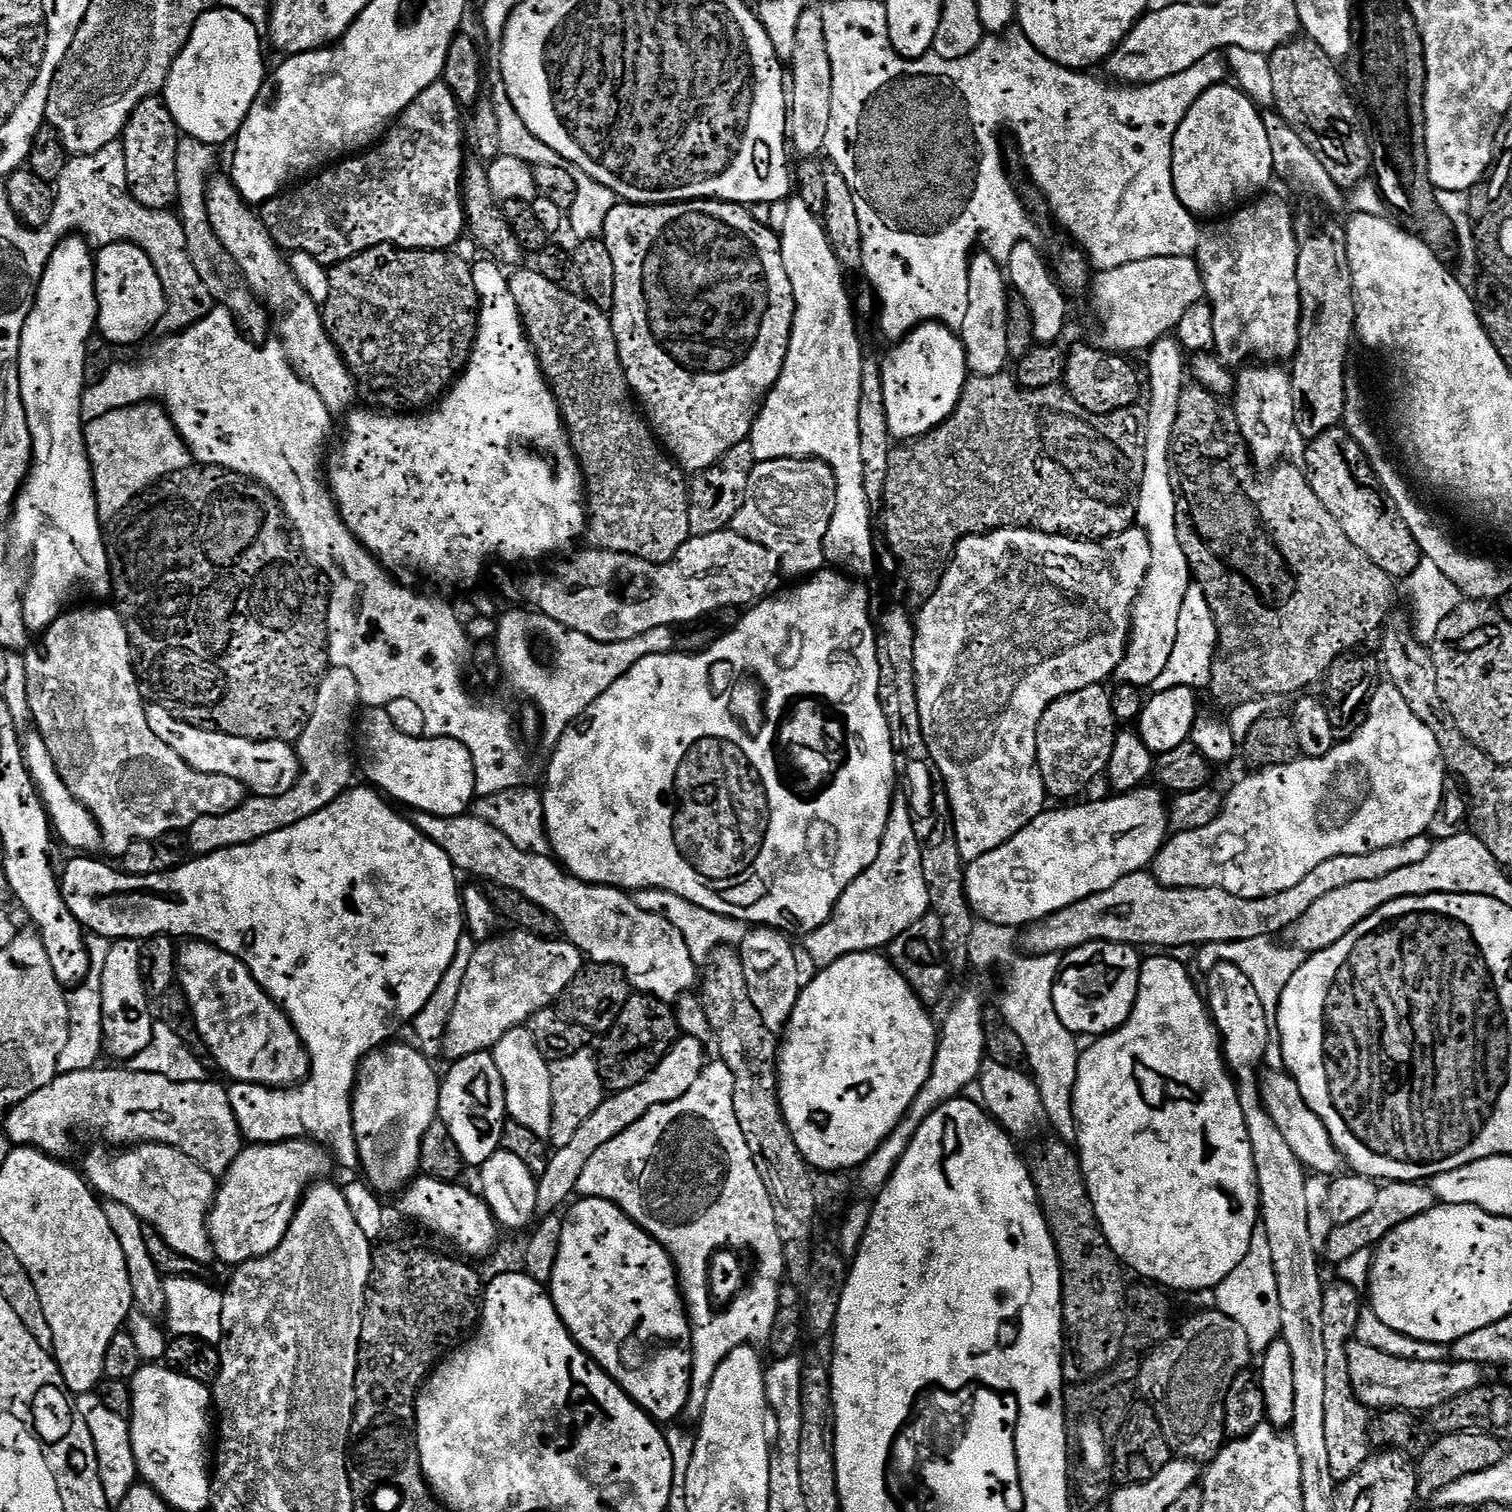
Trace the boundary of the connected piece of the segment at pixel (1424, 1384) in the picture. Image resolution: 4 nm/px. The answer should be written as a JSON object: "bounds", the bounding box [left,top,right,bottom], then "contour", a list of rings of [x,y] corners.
{"bounds":[1346,1338,1486,1414],"contour":[[[1355,1338],[1348,1343],[1346,1351],[1354,1394],[1369,1410],[1397,1408],[1399,1412],[1427,1414],[1434,1406],[1442,1406],[1442,1402],[1450,1402],[1450,1398],[1458,1398],[1458,1394],[1466,1394],[1466,1390],[1479,1388],[1486,1380],[1485,1369],[1474,1362],[1448,1358],[1407,1360],[1386,1354]]]}

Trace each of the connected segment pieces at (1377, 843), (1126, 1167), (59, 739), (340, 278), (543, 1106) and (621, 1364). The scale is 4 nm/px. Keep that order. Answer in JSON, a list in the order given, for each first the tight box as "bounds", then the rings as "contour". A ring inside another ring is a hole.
[{"bounds":[1150,682,1446,898],"contour":[[[1384,682],[1373,691],[1366,704],[1366,715],[1359,721],[1358,727],[1347,738],[1341,739],[1322,758],[1297,758],[1282,766],[1270,766],[1251,773],[1245,780],[1240,780],[1232,788],[1232,793],[1223,797],[1223,808],[1210,826],[1202,826],[1202,830],[1177,832],[1165,843],[1160,853],[1150,865],[1150,871],[1164,888],[1221,888],[1238,898],[1262,898],[1270,894],[1278,894],[1282,890],[1290,890],[1290,886],[1298,886],[1310,870],[1322,866],[1322,862],[1330,862],[1330,858],[1342,858],[1346,854],[1370,854],[1374,850],[1386,850],[1386,846],[1398,846],[1402,842],[1410,842],[1410,838],[1425,835],[1434,822],[1434,814],[1442,802],[1446,769],[1442,750],[1438,746],[1438,738],[1430,734],[1430,726],[1415,716],[1414,710],[1406,706],[1402,694],[1392,683]]]},{"bounds":[1074,954,1260,1292],"contour":[[[1152,954],[1140,966],[1138,994],[1130,1018],[1119,1028],[1106,1036],[1093,1039],[1087,1049],[1081,1051],[1078,1074],[1074,1086],[1074,1118],[1076,1119],[1076,1142],[1080,1165],[1088,1196],[1096,1211],[1100,1228],[1106,1234],[1114,1254],[1125,1269],[1137,1272],[1139,1279],[1151,1282],[1165,1290],[1176,1292],[1204,1292],[1215,1290],[1246,1258],[1250,1242],[1260,1219],[1260,1191],[1254,1170],[1254,1154],[1250,1150],[1250,1134],[1246,1134],[1246,1118],[1242,1118],[1242,1106],[1236,1093],[1237,1081],[1230,1071],[1222,1051],[1220,1033],[1208,1011],[1205,997],[1192,981],[1189,965],[1170,958],[1167,954]]]},{"bounds":[24,606,246,858],"contour":[[[112,606],[109,608],[79,608],[65,611],[64,615],[56,619],[39,637],[39,640],[41,639],[40,649],[37,652],[29,651],[27,653],[29,656],[28,661],[24,664],[24,684],[28,687],[28,708],[32,711],[33,718],[36,719],[35,729],[46,742],[46,750],[50,750],[62,782],[66,782],[68,789],[76,796],[77,802],[84,806],[96,820],[96,824],[100,827],[103,847],[112,849],[115,857],[120,858],[129,849],[130,844],[136,840],[159,841],[169,834],[176,834],[188,829],[194,822],[198,822],[198,818],[226,814],[244,803],[246,789],[242,782],[238,782],[234,778],[226,778],[222,774],[206,774],[194,770],[185,760],[178,758],[178,754],[174,754],[174,750],[170,750],[170,746],[166,746],[166,742],[162,742],[162,738],[158,738],[158,734],[154,734],[152,723],[148,721],[146,700],[138,683],[138,669],[134,663],[132,643],[119,611]]]},{"bounds":[322,244,480,410],"contour":[[[380,244],[327,269],[329,298],[322,306],[324,324],[353,376],[361,385],[369,384],[380,395],[385,409],[399,409],[396,408],[399,404],[409,404],[412,410],[427,409],[452,387],[472,354],[478,331],[476,311],[480,307],[480,297],[476,295],[472,264],[454,253],[452,250],[413,250]]]},{"bounds":[490,1026,552,1138],"contour":[[[521,1026],[502,1034],[502,1038],[490,1049],[498,1074],[502,1074],[504,1097],[508,1116],[517,1120],[526,1130],[547,1138],[552,1125],[552,1099],[550,1098],[550,1061],[538,1050],[534,1034]]]},{"bounds":[550,1196,692,1422],"contour":[[[586,1196],[577,1199],[563,1213],[564,1225],[562,1226],[562,1242],[558,1242],[558,1262],[554,1262],[554,1274],[550,1285],[550,1295],[566,1330],[575,1340],[576,1344],[591,1356],[608,1377],[622,1389],[628,1397],[637,1404],[644,1412],[648,1413],[653,1420],[665,1422],[676,1422],[679,1416],[685,1415],[688,1406],[688,1395],[692,1389],[692,1326],[688,1322],[688,1310],[680,1291],[680,1281],[676,1275],[676,1267],[672,1264],[670,1254],[654,1239],[646,1230],[642,1230],[619,1208],[614,1202]]]}]

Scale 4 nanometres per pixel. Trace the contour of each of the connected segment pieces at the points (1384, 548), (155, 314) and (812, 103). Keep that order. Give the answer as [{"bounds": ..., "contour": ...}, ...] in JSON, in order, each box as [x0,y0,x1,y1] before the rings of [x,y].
[{"bounds":[1302,426,1422,576],"contour":[[[1337,426],[1307,441],[1306,447],[1302,467],[1310,490],[1314,490],[1318,502],[1334,514],[1346,538],[1350,538],[1350,542],[1354,542],[1354,546],[1358,546],[1358,550],[1362,550],[1362,554],[1366,554],[1366,558],[1370,558],[1370,562],[1374,562],[1374,566],[1381,568],[1387,576],[1411,576],[1422,559],[1420,547],[1414,534],[1410,534],[1410,526],[1402,522],[1396,503],[1377,484],[1376,471],[1356,439],[1347,428]]]},{"bounds":[94,242,168,346],"contour":[[[127,242],[122,244],[105,244],[95,253],[94,259],[96,261],[96,323],[98,325],[98,332],[101,337],[109,345],[117,346],[116,344],[136,344],[139,340],[144,340],[152,331],[157,331],[160,319],[164,317],[165,311],[168,307],[168,300],[164,296],[164,287],[158,278],[158,270],[154,266],[152,259],[144,253],[136,244],[129,244]]]},{"bounds":[788,8,833,158],"contour":[[[806,8],[795,30],[794,49],[788,61],[790,73],[789,93],[789,143],[793,153],[800,158],[814,158],[825,149],[826,135],[830,126],[831,99],[833,97],[833,70],[830,69],[829,51],[826,50],[826,34],[823,13]]]}]

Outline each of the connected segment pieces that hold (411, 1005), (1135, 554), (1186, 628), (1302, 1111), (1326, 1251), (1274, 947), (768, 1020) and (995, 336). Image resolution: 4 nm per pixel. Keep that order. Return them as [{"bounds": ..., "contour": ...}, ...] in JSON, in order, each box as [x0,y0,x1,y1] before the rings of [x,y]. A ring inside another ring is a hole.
[{"bounds":[60,787,465,1168],"contour":[[[349,787],[335,800],[330,802],[318,814],[310,814],[310,818],[302,818],[294,826],[286,826],[286,830],[278,830],[278,834],[266,834],[266,838],[258,838],[258,842],[250,842],[242,846],[234,846],[226,850],[218,850],[209,856],[196,856],[171,870],[156,870],[147,876],[131,876],[119,867],[111,868],[96,858],[80,858],[72,860],[62,868],[60,890],[64,894],[66,906],[74,918],[83,924],[92,934],[103,934],[111,942],[118,940],[139,940],[147,942],[151,936],[188,936],[192,940],[205,940],[222,949],[226,954],[238,958],[250,970],[250,974],[266,990],[266,994],[283,1008],[284,1013],[292,1020],[296,1033],[302,1038],[305,1050],[312,1058],[310,1077],[302,1084],[291,1088],[267,1088],[261,1084],[233,1083],[228,1088],[230,1106],[234,1110],[234,1118],[238,1122],[240,1132],[245,1141],[252,1144],[277,1144],[283,1140],[303,1140],[305,1138],[323,1144],[334,1157],[335,1163],[344,1168],[360,1168],[358,1142],[354,1134],[352,1120],[352,1098],[358,1083],[360,1065],[370,1053],[383,1049],[393,1039],[392,1036],[400,1027],[411,1025],[417,1014],[430,1002],[434,990],[438,990],[438,982],[450,970],[456,957],[456,951],[465,935],[464,906],[462,903],[462,884],[459,884],[458,873],[438,845],[430,842],[412,825],[407,815],[399,816],[393,805],[376,788]]]},{"bounds":[914,526,1151,862],"contour":[[[1138,526],[1127,528],[1116,536],[1104,538],[1099,543],[1037,532],[1035,528],[999,528],[993,532],[983,532],[980,536],[967,536],[957,544],[956,551],[943,569],[938,583],[924,600],[924,609],[921,610],[920,616],[918,612],[914,620],[914,674],[918,690],[918,718],[922,718],[922,734],[926,734],[930,758],[934,758],[940,779],[948,791],[958,850],[964,861],[971,862],[982,858],[982,854],[990,854],[990,850],[998,850],[1045,811],[1046,793],[1042,774],[1036,765],[1038,722],[1042,722],[1042,714],[1046,714],[1048,707],[1058,698],[1074,694],[1074,690],[1086,690],[1086,686],[1104,684],[1107,676],[1111,677],[1115,673],[1124,657],[1124,649],[1128,646],[1128,633],[1132,630],[1132,606],[1136,603],[1140,587],[1144,585],[1151,557],[1150,542]]]},{"bounds":[1150,582,1216,692],"contour":[[[1195,582],[1189,583],[1186,598],[1182,598],[1182,610],[1178,614],[1178,638],[1174,638],[1174,650],[1170,660],[1158,678],[1150,685],[1152,692],[1190,688],[1193,690],[1207,689],[1212,673],[1212,660],[1216,656],[1216,623],[1210,610],[1210,602],[1206,602],[1206,594],[1202,586]]]},{"bounds":[1258,1070,1342,1178],"contour":[[[1268,1070],[1265,1073],[1265,1076],[1261,1075],[1258,1080],[1260,1097],[1270,1118],[1274,1118],[1274,1126],[1282,1130],[1282,1138],[1286,1138],[1290,1150],[1298,1154],[1298,1158],[1309,1173],[1319,1174],[1325,1178],[1335,1177],[1342,1168],[1340,1151],[1336,1149],[1328,1131],[1322,1126],[1318,1114],[1314,1114],[1310,1106],[1306,1106],[1306,1098],[1302,1098],[1298,1082],[1294,1082],[1294,1078],[1284,1070]]]},{"bounds":[1322,1180,1437,1266],"contour":[[[1411,1180],[1385,1183],[1377,1187],[1374,1203],[1370,1206],[1370,1210],[1366,1210],[1366,1214],[1353,1218],[1351,1222],[1332,1227],[1330,1238],[1326,1238],[1322,1249],[1323,1259],[1327,1263],[1329,1260],[1332,1266],[1337,1266],[1353,1257],[1358,1250],[1366,1250],[1382,1243],[1386,1234],[1390,1234],[1390,1230],[1402,1226],[1402,1222],[1410,1222],[1410,1218],[1418,1218],[1418,1214],[1426,1214],[1426,1210],[1436,1207],[1437,1203],[1431,1187],[1425,1183]]]},{"bounds":[1198,936,1306,1018],"contour":[[[1263,936],[1262,938],[1250,938],[1242,942],[1226,942],[1225,944],[1206,944],[1199,949],[1198,965],[1201,973],[1207,972],[1219,964],[1233,964],[1250,978],[1254,990],[1258,990],[1258,998],[1262,998],[1262,1006],[1269,1018],[1275,1017],[1280,1005],[1282,990],[1286,990],[1286,982],[1298,974],[1298,970],[1304,965],[1306,954],[1301,948],[1291,943],[1279,944],[1279,939]]]},{"bounds":[738,926,802,1034],"contour":[[[756,926],[749,931],[743,943],[738,946],[740,961],[746,970],[746,986],[750,990],[750,1002],[754,1002],[758,1015],[762,1017],[762,1023],[766,1030],[777,1034],[783,1033],[790,1022],[790,1014],[800,997],[802,979],[800,980],[800,964],[796,961],[796,952],[785,933],[767,926]]]},{"bounds":[958,254,1010,376],"contour":[[[976,254],[968,266],[970,282],[970,306],[966,309],[966,319],[958,329],[960,341],[966,350],[968,370],[974,376],[993,376],[1003,372],[1010,364],[1008,355],[1008,293],[1005,273],[994,257]]]}]

